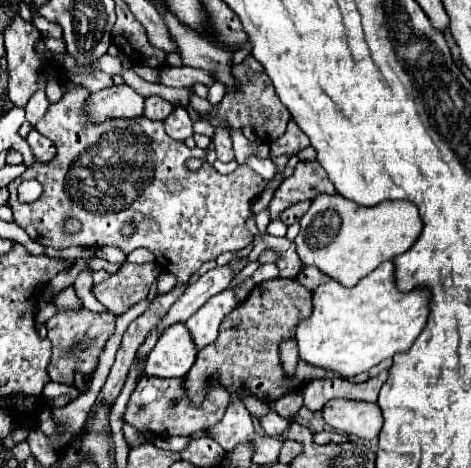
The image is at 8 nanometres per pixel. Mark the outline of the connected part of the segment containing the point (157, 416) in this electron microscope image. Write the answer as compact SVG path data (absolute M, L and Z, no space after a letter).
M142 376L136 390L130 396L128 408L126 408L126 422L134 426L142 426L142 430L154 430L156 436L190 436L194 432L204 432L206 428L214 426L226 412L230 404L230 394L226 388L218 384L218 376L210 376L210 388L202 400L200 406L194 406L186 390L182 388L182 380L170 380L170 378L150 378Z

